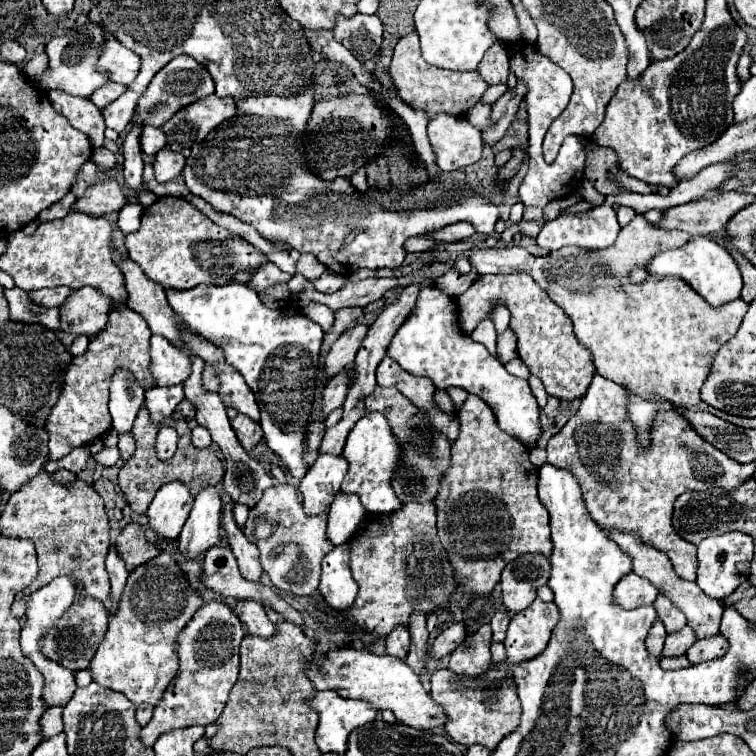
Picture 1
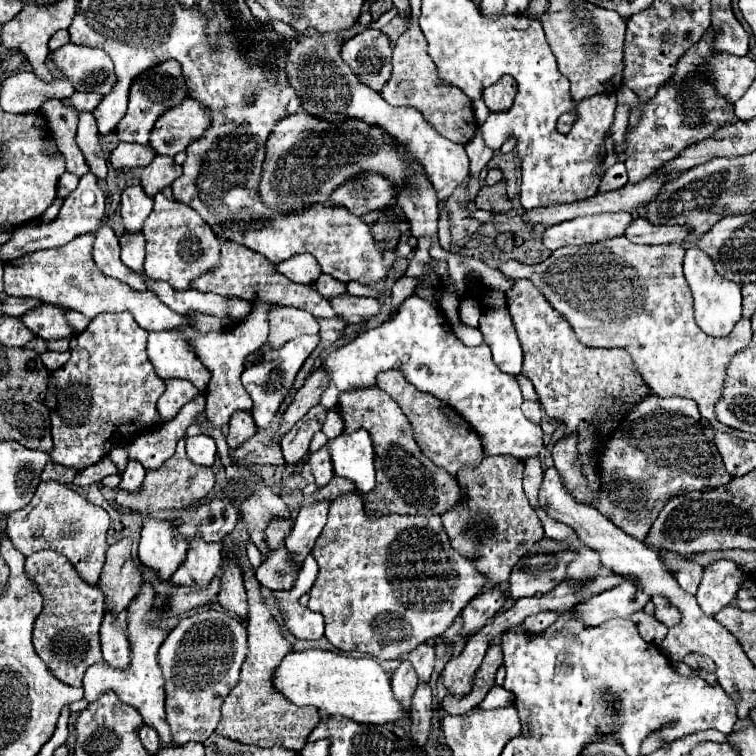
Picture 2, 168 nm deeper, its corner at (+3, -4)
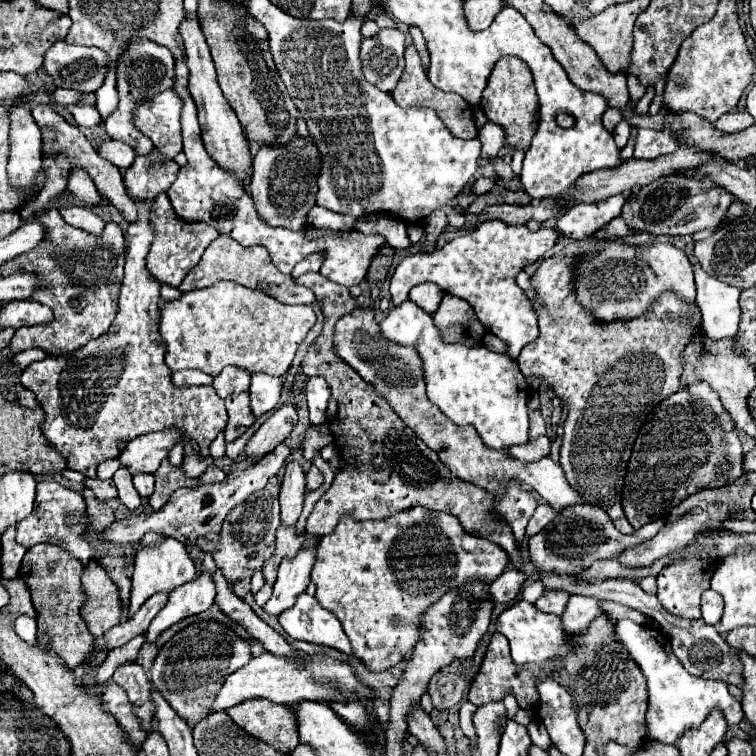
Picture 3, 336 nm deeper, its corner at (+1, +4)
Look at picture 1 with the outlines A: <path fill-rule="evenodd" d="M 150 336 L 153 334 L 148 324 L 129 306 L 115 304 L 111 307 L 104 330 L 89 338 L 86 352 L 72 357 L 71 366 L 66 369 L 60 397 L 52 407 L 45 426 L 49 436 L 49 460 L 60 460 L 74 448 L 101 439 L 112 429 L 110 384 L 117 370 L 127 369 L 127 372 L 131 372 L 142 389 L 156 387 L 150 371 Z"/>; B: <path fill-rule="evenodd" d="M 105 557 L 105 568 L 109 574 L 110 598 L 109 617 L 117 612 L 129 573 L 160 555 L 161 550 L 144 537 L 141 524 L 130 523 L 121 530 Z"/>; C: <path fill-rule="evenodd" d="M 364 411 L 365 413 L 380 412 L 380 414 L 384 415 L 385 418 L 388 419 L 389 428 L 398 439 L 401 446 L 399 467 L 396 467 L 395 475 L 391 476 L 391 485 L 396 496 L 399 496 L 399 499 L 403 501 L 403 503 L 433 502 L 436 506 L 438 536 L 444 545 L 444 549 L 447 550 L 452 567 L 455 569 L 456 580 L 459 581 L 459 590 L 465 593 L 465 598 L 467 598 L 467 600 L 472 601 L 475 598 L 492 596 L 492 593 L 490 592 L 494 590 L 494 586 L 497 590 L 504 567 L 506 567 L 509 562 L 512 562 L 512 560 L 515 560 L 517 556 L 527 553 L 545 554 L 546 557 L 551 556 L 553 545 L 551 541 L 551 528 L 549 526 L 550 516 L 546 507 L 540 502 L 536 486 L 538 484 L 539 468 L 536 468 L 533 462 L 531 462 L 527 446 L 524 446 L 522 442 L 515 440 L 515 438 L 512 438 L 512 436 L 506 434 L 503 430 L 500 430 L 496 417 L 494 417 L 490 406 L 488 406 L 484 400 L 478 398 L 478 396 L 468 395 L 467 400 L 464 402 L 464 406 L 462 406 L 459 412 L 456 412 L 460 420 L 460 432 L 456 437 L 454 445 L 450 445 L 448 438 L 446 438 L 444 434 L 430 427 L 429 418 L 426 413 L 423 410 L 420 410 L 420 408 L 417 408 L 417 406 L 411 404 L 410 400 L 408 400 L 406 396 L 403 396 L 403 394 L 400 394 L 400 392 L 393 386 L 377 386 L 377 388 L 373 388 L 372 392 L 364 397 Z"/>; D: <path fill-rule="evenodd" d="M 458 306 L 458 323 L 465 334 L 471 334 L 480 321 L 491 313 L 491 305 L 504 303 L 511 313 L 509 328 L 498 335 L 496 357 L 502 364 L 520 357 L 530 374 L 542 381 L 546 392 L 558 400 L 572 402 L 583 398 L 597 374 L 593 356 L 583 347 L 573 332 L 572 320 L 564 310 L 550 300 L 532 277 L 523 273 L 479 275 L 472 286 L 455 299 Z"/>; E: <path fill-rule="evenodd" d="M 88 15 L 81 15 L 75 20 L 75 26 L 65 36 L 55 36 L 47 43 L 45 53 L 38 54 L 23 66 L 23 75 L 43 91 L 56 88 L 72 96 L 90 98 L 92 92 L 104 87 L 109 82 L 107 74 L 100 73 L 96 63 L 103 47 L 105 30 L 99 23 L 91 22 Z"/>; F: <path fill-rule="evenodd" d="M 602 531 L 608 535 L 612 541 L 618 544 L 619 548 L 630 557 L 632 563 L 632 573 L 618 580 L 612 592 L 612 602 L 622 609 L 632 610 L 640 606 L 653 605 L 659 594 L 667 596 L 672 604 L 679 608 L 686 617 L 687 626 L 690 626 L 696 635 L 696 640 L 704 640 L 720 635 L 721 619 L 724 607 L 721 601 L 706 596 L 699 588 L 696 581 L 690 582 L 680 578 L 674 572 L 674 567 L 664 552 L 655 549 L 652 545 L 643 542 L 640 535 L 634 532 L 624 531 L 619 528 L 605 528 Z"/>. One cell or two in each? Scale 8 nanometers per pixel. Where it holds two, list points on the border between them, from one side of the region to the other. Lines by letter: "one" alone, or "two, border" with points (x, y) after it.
A: one
B: two, border (113, 545), (122, 558), (129, 572)
C: two, border (451, 445), (450, 465), (439, 482), (439, 487), (433, 501)
D: two, border (510, 326), (516, 337), (516, 350), (519, 356)
E: two, border (45, 52), (48, 57), (47, 66), (39, 76), (30, 78)
F: two, border (632, 573), (646, 578), (659, 592)

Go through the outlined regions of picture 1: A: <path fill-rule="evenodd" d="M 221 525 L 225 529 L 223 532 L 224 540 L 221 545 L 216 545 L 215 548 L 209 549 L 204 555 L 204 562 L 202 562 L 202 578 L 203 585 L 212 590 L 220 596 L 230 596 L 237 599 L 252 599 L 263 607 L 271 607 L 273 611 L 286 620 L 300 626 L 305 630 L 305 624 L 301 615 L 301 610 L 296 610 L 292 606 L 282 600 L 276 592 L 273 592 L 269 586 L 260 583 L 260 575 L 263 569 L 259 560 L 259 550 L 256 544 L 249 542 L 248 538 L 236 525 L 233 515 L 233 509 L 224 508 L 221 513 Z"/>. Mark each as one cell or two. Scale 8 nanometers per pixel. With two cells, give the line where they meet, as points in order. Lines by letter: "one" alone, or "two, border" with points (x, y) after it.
A: two, border (225, 541), (236, 560), (239, 572), (248, 580), (259, 583)

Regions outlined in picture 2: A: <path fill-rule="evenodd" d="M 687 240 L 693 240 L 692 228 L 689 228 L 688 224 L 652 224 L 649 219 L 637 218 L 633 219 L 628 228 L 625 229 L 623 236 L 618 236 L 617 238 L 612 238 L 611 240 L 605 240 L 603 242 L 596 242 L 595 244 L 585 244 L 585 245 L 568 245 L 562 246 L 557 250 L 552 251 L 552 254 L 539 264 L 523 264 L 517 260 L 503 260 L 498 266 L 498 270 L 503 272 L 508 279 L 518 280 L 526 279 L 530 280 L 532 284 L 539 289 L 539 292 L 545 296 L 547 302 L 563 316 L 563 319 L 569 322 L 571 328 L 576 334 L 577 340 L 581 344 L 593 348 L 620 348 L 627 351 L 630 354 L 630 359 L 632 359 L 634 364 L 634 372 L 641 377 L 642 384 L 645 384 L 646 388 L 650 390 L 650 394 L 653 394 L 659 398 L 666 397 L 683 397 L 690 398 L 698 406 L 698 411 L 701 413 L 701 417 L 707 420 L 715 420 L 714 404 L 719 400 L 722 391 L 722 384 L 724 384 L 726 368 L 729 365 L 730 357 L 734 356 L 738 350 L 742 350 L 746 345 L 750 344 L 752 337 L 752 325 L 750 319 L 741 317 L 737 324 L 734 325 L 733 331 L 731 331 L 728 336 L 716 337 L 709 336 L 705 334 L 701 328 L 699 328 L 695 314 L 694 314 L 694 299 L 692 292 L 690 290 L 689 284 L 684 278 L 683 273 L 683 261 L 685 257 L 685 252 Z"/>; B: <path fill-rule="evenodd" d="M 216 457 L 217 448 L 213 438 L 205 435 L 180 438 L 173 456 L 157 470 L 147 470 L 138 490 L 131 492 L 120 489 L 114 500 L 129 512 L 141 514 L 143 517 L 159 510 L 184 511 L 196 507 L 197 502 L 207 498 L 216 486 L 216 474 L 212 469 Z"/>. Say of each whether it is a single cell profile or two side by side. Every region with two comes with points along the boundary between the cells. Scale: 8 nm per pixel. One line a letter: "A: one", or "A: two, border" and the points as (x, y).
A: two, border (624, 234), (637, 243), (667, 244), (675, 242), (684, 246)
B: two, border (186, 439), (185, 453), (187, 456), (194, 463), (211, 467)

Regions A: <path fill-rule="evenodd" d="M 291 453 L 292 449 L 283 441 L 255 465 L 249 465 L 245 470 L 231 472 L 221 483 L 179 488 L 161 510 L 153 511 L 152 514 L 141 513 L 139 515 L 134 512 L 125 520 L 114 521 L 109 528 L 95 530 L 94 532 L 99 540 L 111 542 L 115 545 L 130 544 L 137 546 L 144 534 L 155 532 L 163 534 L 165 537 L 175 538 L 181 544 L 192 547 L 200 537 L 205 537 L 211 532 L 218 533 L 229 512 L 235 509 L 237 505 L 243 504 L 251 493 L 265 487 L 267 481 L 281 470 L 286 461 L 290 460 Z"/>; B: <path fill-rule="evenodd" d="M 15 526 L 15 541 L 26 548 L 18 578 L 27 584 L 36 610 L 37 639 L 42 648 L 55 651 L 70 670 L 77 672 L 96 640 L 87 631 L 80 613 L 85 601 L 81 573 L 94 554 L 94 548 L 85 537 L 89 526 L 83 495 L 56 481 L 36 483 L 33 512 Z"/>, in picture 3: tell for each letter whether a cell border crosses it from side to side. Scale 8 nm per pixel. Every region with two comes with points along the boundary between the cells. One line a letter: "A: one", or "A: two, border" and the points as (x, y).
A: one
B: two, border (26, 549), (40, 542), (54, 543), (74, 555), (83, 565)

